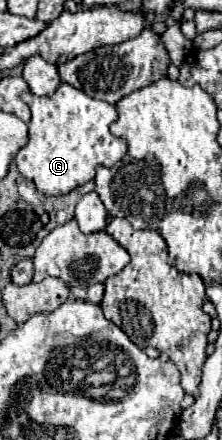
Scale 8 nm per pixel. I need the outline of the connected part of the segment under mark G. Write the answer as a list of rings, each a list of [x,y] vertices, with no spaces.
[[[62,83],[52,95],[46,97],[38,97],[34,93],[24,93],[22,95],[24,103],[30,107],[32,111],[32,119],[28,123],[28,143],[16,153],[16,165],[20,169],[20,173],[34,181],[34,185],[44,193],[44,195],[64,195],[72,189],[76,189],[78,185],[84,185],[88,181],[94,179],[94,169],[98,165],[104,167],[112,167],[116,161],[120,161],[126,153],[126,141],[122,141],[122,137],[112,135],[110,131],[110,123],[118,119],[116,109],[100,99],[94,99],[90,95],[86,95],[84,91]]]

